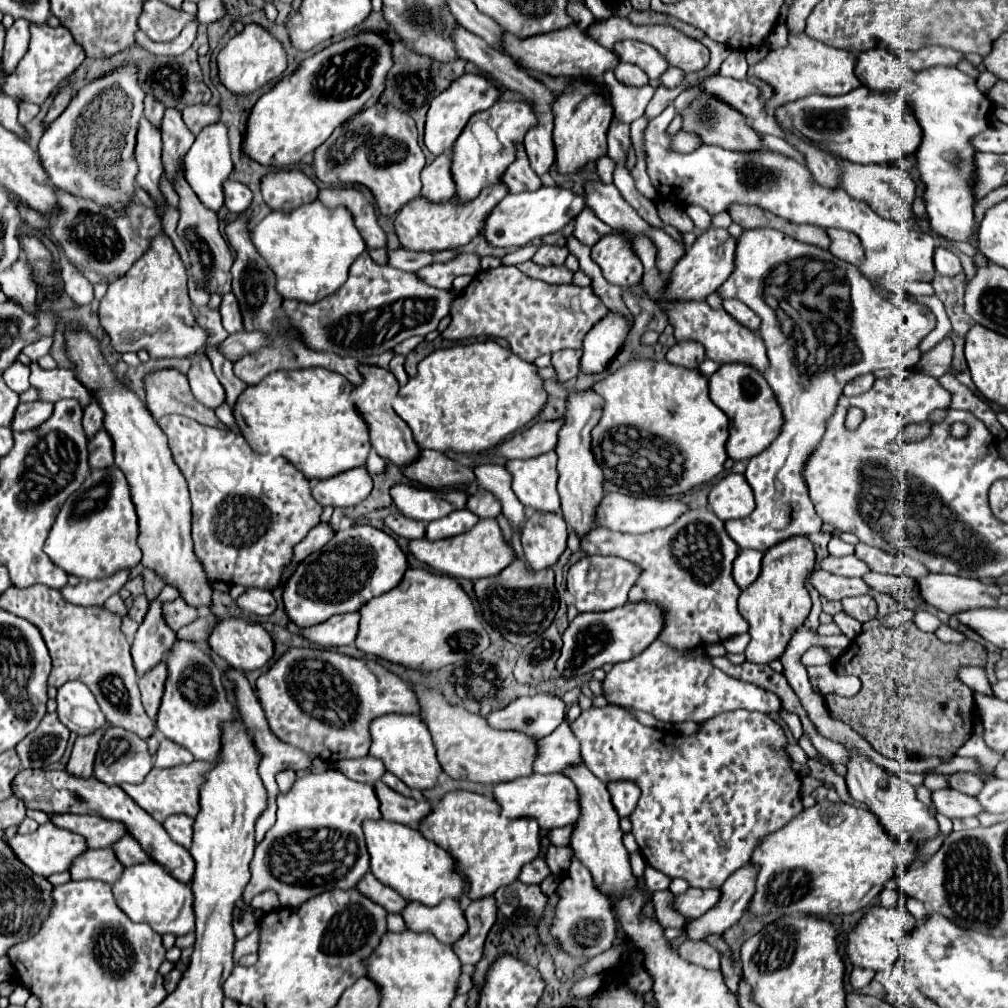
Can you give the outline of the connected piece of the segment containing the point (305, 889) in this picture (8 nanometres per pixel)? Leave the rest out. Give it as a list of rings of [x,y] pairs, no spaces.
[[[328,768],[326,772],[310,772],[304,778],[298,778],[290,792],[278,794],[278,818],[276,824],[266,832],[264,840],[258,842],[254,858],[252,858],[252,878],[244,888],[244,904],[250,906],[256,894],[272,890],[278,894],[280,906],[300,906],[308,898],[322,894],[322,890],[332,888],[354,888],[356,882],[370,870],[370,856],[366,850],[364,834],[362,834],[362,820],[380,818],[380,802],[374,794],[370,784],[354,782],[346,778],[342,772]]]

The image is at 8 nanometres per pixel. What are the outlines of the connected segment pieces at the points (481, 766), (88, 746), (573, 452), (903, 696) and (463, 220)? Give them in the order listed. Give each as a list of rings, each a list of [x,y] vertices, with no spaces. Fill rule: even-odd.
[[[414,688],[420,702],[420,720],[428,726],[434,746],[438,750],[438,760],[442,770],[454,780],[472,780],[480,784],[498,784],[504,780],[514,780],[532,774],[532,764],[536,758],[536,740],[520,732],[494,730],[482,716],[476,716],[460,706],[448,704],[448,700],[432,688]]]
[[[104,724],[102,730],[98,730],[96,734],[88,734],[88,736],[78,736],[70,760],[66,764],[66,772],[72,776],[80,776],[80,778],[90,778],[92,776],[92,768],[94,768],[94,756],[98,750],[98,740],[102,736],[102,732],[110,728],[110,724]]]
[[[590,388],[584,394],[570,394],[566,402],[566,424],[560,430],[560,442],[556,446],[558,454],[558,494],[562,500],[562,516],[564,522],[572,532],[576,532],[578,540],[582,540],[590,530],[598,528],[600,524],[596,522],[596,510],[600,508],[600,502],[604,498],[604,474],[600,466],[596,466],[596,460],[590,452],[590,432],[600,420],[600,410],[602,410],[602,398],[596,396]]]
[[[914,624],[894,630],[862,630],[842,656],[836,658],[834,666],[840,675],[858,676],[862,690],[852,698],[826,696],[826,706],[832,718],[850,724],[883,756],[911,761],[928,756],[952,758],[974,730],[972,690],[956,676],[958,668],[966,664],[986,664],[986,650],[978,642],[944,644]],[[874,638],[882,638],[882,644]],[[856,654],[866,654],[866,660],[854,660]]]
[[[496,184],[496,186],[488,186],[488,190],[484,190],[474,202],[456,204],[456,198],[452,198],[450,202],[444,202],[440,206],[418,196],[412,202],[408,202],[402,208],[402,212],[398,212],[398,216],[394,220],[398,240],[406,250],[414,250],[414,252],[458,250],[458,248],[466,246],[474,236],[478,236],[484,230],[484,222],[486,222],[490,210],[496,208],[496,204],[506,194],[508,194],[506,184]]]

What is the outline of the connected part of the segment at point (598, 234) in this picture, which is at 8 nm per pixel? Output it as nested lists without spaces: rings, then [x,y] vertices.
[[[586,208],[576,220],[574,220],[574,236],[586,244],[586,246],[594,246],[600,238],[604,238],[606,234],[610,234],[612,228],[604,222],[600,222],[600,218],[596,218],[596,214],[592,214],[590,208]]]

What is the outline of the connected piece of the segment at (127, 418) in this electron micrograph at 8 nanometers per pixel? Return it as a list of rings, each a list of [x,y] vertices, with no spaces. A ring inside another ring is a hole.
[[[68,328],[64,332],[64,340],[66,340],[66,354],[68,360],[74,364],[74,378],[90,392],[94,394],[96,402],[100,404],[102,412],[104,412],[104,430],[110,434],[112,442],[114,442],[114,464],[124,472],[128,484],[130,484],[130,494],[132,494],[132,504],[136,508],[138,514],[138,522],[140,522],[140,548],[142,548],[142,564],[154,572],[158,572],[168,584],[174,584],[180,588],[182,598],[198,608],[198,606],[208,606],[210,604],[210,596],[212,596],[212,588],[208,584],[208,578],[200,566],[200,562],[194,556],[194,546],[192,546],[192,538],[190,538],[190,522],[192,522],[192,506],[190,506],[190,496],[188,496],[188,486],[186,480],[182,476],[182,472],[178,470],[178,466],[172,460],[172,452],[168,448],[168,438],[166,434],[160,430],[158,422],[152,418],[152,414],[148,412],[148,408],[144,406],[144,402],[126,386],[116,378],[114,368],[104,360],[102,352],[100,352],[100,344],[98,340],[88,334],[86,330],[80,328]]]

